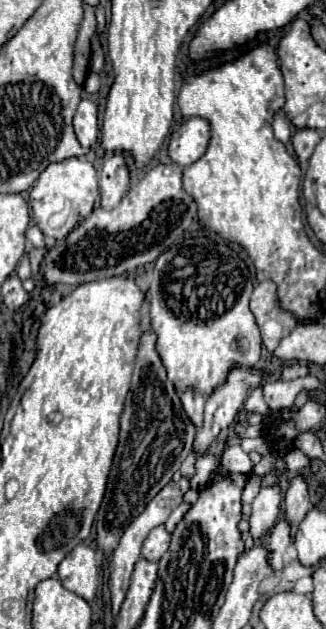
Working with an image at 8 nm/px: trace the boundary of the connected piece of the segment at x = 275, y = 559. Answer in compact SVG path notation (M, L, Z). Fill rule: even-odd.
M282 515L276 525L272 527L270 535L268 535L268 549L270 549L270 563L276 571L282 569L282 555L286 551L286 547L290 545L292 541L292 525L290 521L286 519L286 515Z

